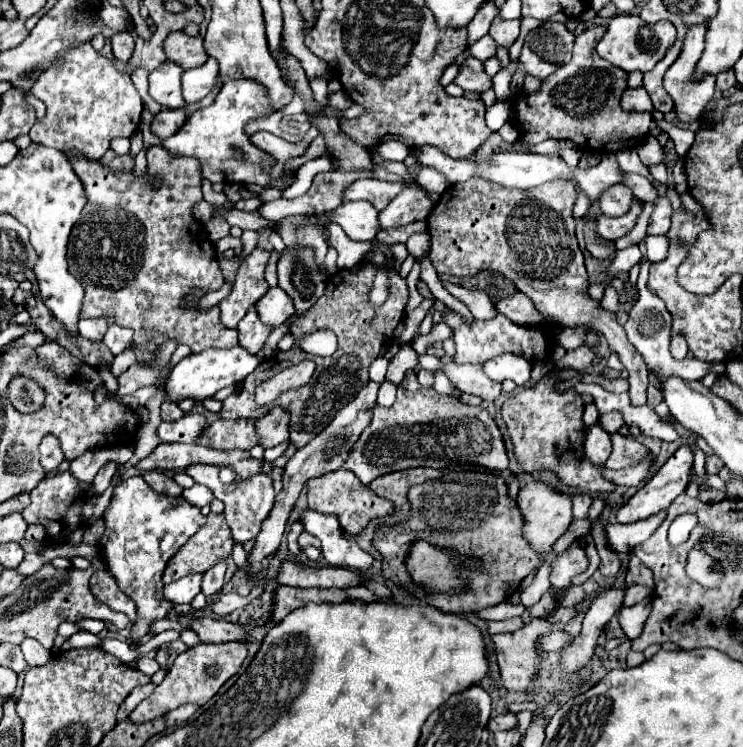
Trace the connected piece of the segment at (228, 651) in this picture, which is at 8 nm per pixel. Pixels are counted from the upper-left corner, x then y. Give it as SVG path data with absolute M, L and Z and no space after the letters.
M227 642L227 644L197 644L193 648L189 648L187 652L179 654L175 658L173 668L169 670L167 678L155 688L155 692L145 698L131 714L129 720L135 724L143 724L147 720L155 720L159 716L165 716L169 710L179 708L183 704L195 704L195 706L203 706L207 700L211 700L219 688L225 684L227 678L231 678L241 662L247 656L247 646L239 644L239 642Z

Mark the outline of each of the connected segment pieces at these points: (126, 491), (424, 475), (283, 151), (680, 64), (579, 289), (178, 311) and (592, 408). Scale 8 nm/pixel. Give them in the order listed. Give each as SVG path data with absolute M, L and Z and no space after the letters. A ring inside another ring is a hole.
M133 476L117 484L103 520L105 532L101 536L99 548L105 566L117 580L117 586L135 602L139 612L139 622L135 622L131 628L133 642L149 632L149 624L153 620L165 618L167 612L173 610L175 604L163 600L163 572L167 562L205 524L207 518L185 498L157 494L141 476Z
M409 468L403 472L389 472L387 476L379 476L379 480L373 480L369 484L369 488L381 496L387 498L389 502L393 502L395 506L395 514L393 520L401 522L403 518L409 516L409 504L407 504L407 490L413 484L421 484L425 480L433 480L439 478L439 470L433 468Z
M311 125L304 136L304 140L296 144L290 143L267 131L258 131L250 138L255 146L269 152L269 154L275 156L280 161L280 168L274 168L271 174L273 178L278 178L281 175L285 163L290 159L302 156L318 134L318 128Z
M695 24L689 28L685 44L683 44L683 52L675 60L675 64L665 72L665 80L663 80L663 88L675 102L677 120L685 122L685 124L691 124L693 120L697 120L701 116L701 112L705 110L707 102L713 98L713 92L715 92L715 76L703 76L703 80L695 80L695 84L691 84L691 72L695 72L695 64L699 62L699 56L703 54L705 28L707 28L705 24Z
M471 178L463 184L453 184L447 188L447 192L441 194L439 202L433 206L431 214L427 216L427 230L431 234L431 250L429 258L437 270L437 274L453 274L453 276L475 276L481 270L499 272L505 278L509 278L519 292L529 296L535 304L535 308L551 322L567 326L567 328L579 328L589 326L591 330L601 332L609 348L619 354L621 364L629 372L629 398L633 406L643 406L647 402L647 386L649 386L649 372L643 362L643 358L637 354L637 350L629 344L623 326L617 324L615 314L601 308L599 300L593 300L587 290L587 272L583 266L583 252L579 250L577 238L575 238L575 218L573 218L573 202L577 198L577 192L573 184L567 184L567 180L551 180L547 184L541 184L539 188L529 190L513 190L513 188L501 188L501 184L491 184L487 180Z
M151 146L147 150L147 172L135 176L129 172L113 172L99 160L83 160L75 152L65 152L75 174L81 178L87 204L75 224L69 240L67 262L69 272L85 286L85 298L81 318L115 318L115 324L135 330L133 346L137 346L137 360L149 360L151 354L167 338L187 344L193 352L205 348L233 348L239 344L239 332L235 328L223 328L219 320L219 308L211 312L197 312L195 308L181 308L181 298L193 288L217 290L223 286L223 274L217 264L217 250L209 242L205 226L195 220L193 206L203 200L199 162L191 158L175 158L163 146ZM149 178L159 178L161 188L153 188Z
M593 402L586 404L584 414L583 414L583 422L586 428L596 424L599 419L599 412L597 407Z

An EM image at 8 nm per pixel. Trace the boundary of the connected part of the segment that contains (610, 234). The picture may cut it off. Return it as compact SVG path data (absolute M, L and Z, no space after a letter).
M633 198L629 212L625 212L623 216L617 218L609 218L609 216L597 216L595 218L595 228L597 228L597 236L603 240L617 240L625 234L629 234L633 230L633 226L637 224L637 218L643 210L643 204L639 198Z

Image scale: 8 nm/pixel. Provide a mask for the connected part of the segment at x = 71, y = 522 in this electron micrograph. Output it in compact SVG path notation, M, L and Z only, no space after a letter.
M71 472L45 478L37 488L31 490L31 504L23 510L23 518L29 524L43 524L45 528L53 522L63 526L63 538L81 526L81 504L77 496L79 482Z

